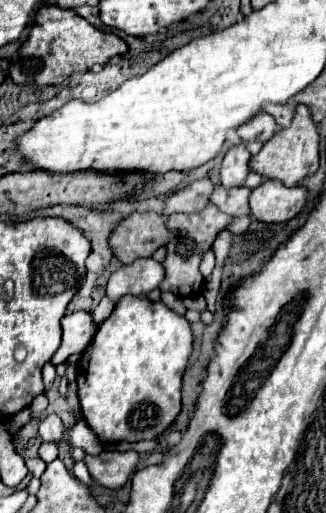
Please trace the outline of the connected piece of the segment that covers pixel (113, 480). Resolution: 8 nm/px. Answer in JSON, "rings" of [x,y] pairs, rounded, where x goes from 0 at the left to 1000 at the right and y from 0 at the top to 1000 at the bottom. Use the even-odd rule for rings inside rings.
{"rings":[[[313,877],[301,889],[264,889],[264,908],[301,943],[325,951],[374,951],[417,920],[429,893],[436,889],[417,877]]]}

